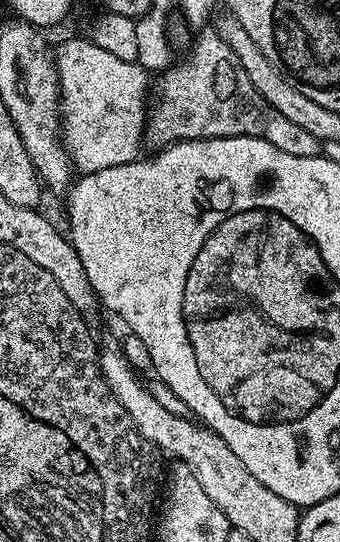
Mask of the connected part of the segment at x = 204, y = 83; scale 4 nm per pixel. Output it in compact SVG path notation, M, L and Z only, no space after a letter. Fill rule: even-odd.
M216 31L207 32L202 32L202 37L194 43L193 53L187 54L181 62L171 64L156 78L155 92L152 94L145 118L144 144L154 145L152 148L160 151L177 141L216 137L261 137L267 143L279 147L279 151L287 151L287 155L318 156L323 149L322 142L318 141L315 135L311 135L311 131L303 131L303 127L291 123L287 115L279 115L279 111L275 111L275 107L271 107L271 103L267 103L267 99L263 99L263 95L255 91L255 83L251 83L235 51L231 51L221 34Z

